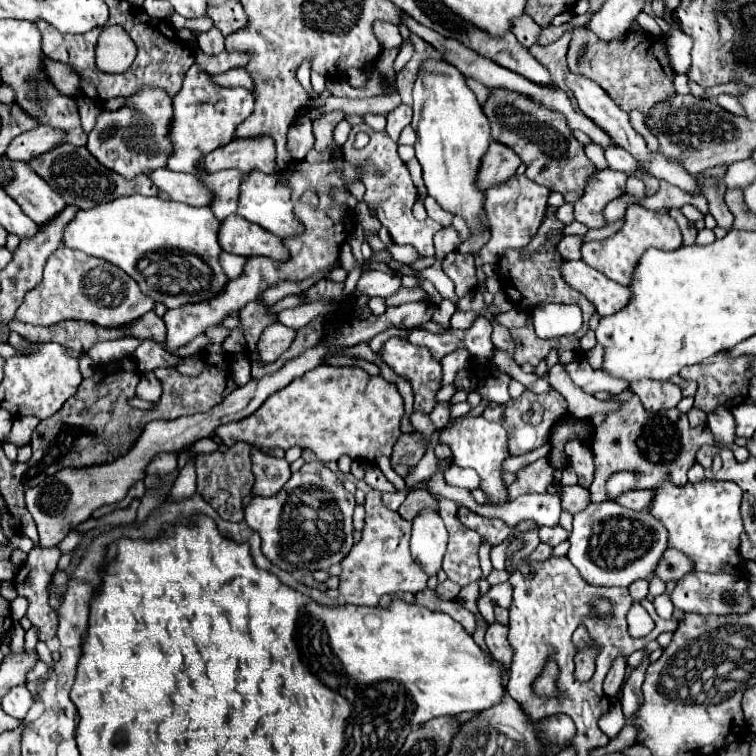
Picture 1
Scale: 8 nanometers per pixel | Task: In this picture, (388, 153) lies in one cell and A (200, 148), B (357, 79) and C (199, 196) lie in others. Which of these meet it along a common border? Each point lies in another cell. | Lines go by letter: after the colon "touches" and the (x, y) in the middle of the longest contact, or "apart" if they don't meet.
A: apart
B: apart
C: apart

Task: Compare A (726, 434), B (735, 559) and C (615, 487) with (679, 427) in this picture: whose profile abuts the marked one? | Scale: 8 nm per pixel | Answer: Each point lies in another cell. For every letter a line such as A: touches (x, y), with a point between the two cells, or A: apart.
A: touches (711, 433)
B: touches (670, 481)
C: touches (617, 471)

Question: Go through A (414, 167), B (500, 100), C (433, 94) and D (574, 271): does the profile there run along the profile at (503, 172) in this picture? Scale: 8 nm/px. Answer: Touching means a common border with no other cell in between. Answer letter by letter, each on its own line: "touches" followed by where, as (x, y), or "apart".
A: apart
B: touches (510, 149)
C: touches (480, 168)
D: apart

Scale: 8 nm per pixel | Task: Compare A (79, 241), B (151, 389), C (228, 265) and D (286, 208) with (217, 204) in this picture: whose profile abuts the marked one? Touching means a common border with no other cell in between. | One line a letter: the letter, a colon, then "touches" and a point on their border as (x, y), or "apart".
A: touches (213, 213)
B: apart
C: apart
D: touches (239, 193)

